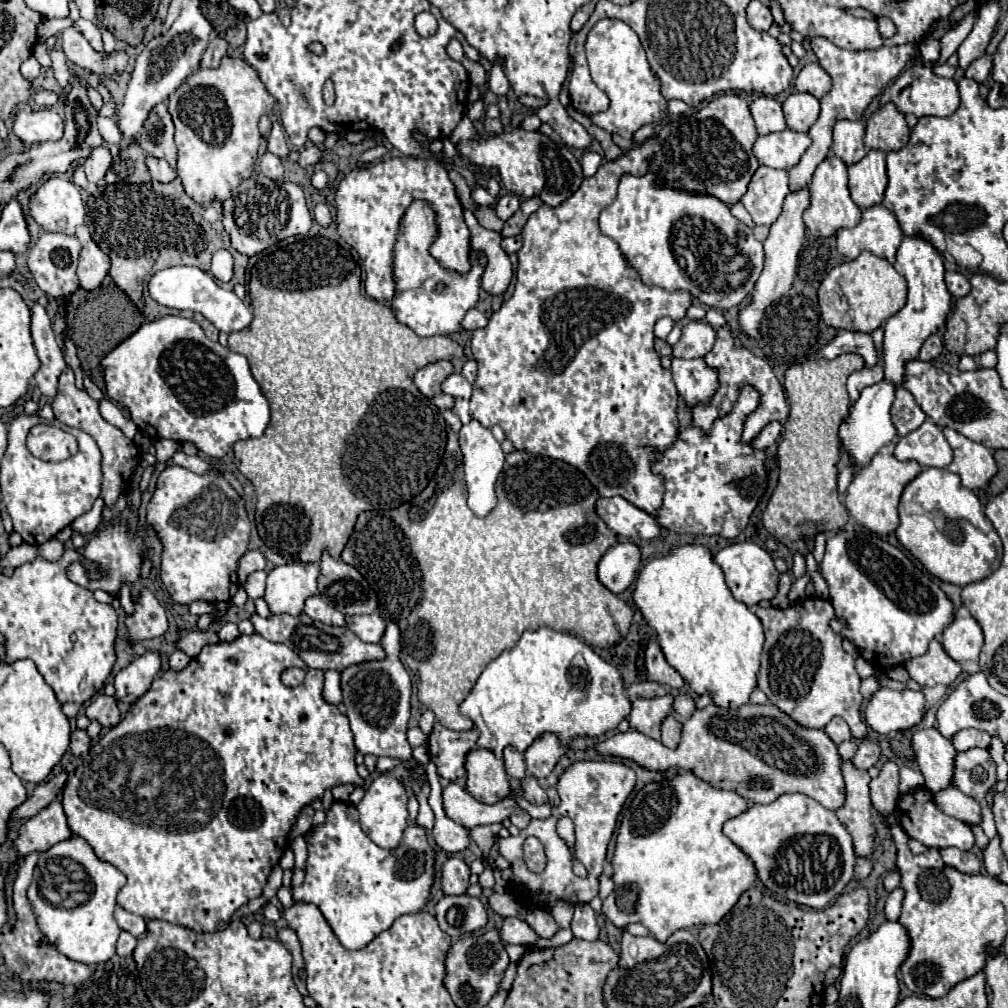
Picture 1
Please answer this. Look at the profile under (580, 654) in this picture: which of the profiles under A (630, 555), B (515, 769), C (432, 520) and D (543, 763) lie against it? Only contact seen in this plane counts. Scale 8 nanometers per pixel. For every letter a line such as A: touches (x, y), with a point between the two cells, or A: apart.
A: apart
B: touches (513, 747)
C: touches (510, 649)
D: touches (542, 735)

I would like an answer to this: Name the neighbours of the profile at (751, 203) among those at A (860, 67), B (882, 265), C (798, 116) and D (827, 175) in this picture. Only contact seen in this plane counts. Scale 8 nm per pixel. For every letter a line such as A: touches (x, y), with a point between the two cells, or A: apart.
A: touches (788, 181)
B: apart
C: apart
D: apart

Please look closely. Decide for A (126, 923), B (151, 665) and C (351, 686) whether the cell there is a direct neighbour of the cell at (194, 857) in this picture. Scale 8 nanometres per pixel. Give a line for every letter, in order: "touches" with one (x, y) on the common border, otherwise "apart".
A: touches (131, 912)
B: touches (147, 690)
C: touches (351, 733)

